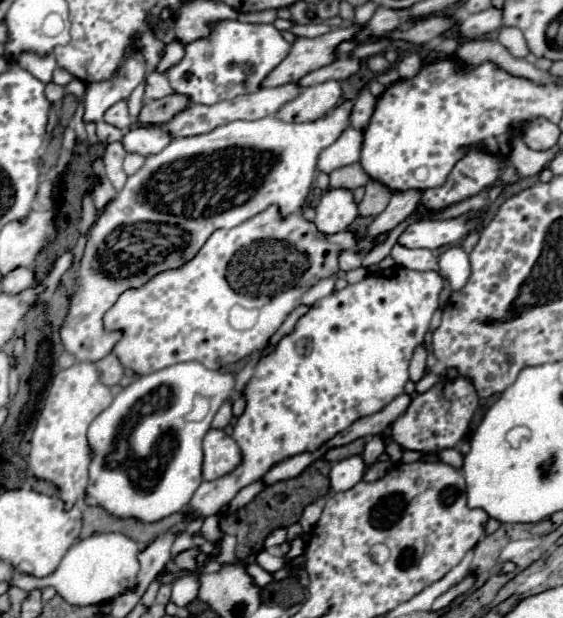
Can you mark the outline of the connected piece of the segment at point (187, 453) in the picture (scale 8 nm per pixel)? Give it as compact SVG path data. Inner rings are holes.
M186 361L186 363L176 363L170 365L166 369L160 369L156 373L144 375L144 377L136 377L128 387L124 387L112 401L112 405L108 409L104 409L90 425L88 429L88 445L90 445L90 453L92 453L92 461L88 467L88 487L86 487L86 495L92 497L96 503L94 505L102 505L102 509L106 509L106 513L114 513L114 517L138 517L138 521L160 521L162 517L168 517L172 513L180 513L182 509L186 509L186 505L190 503L194 491L198 489L198 485L202 483L202 439L210 429L210 421L214 417L214 413L218 411L218 407L230 397L234 389L234 377L230 373L220 373L220 371L210 371L206 369L200 361ZM196 395L206 395L212 403L210 413L206 415L206 419L194 423L194 421L186 421L184 415L192 411L192 399Z

